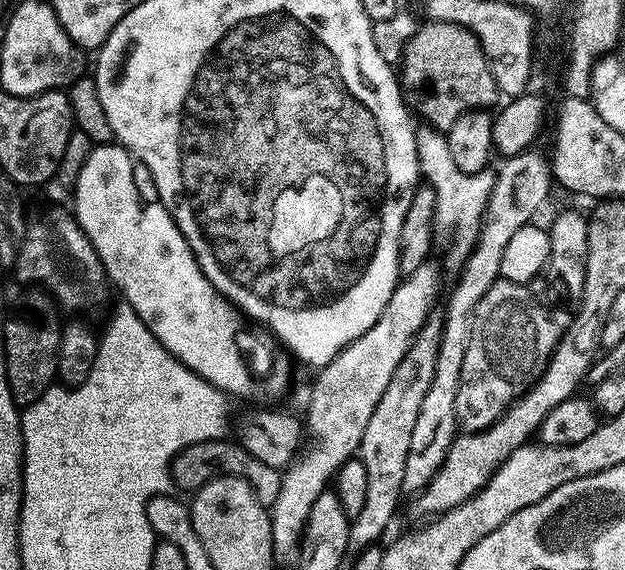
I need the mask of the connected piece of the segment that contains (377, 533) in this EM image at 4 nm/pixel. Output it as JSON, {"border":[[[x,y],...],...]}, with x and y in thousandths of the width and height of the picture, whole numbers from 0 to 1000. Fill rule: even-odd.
{"border":[[[696,551],[685,554],[654,614],[648,614],[648,625],[629,649],[622,679],[616,691],[610,691],[610,705],[603,705],[603,719],[597,719],[597,733],[590,733],[590,747],[584,747],[571,795],[584,818],[584,888],[571,904],[560,907],[557,970],[571,972],[594,954],[606,954],[638,891],[648,835],[648,796],[654,796],[654,768],[661,761],[661,740],[667,740],[667,725],[674,721],[674,698],[680,698],[686,670],[693,670],[707,584],[707,560]]]}

